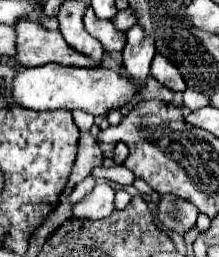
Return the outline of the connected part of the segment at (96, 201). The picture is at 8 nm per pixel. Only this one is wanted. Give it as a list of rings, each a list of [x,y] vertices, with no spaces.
[[[97,184],[83,200],[75,202],[72,214],[75,218],[100,220],[115,210],[115,192],[109,184]]]

